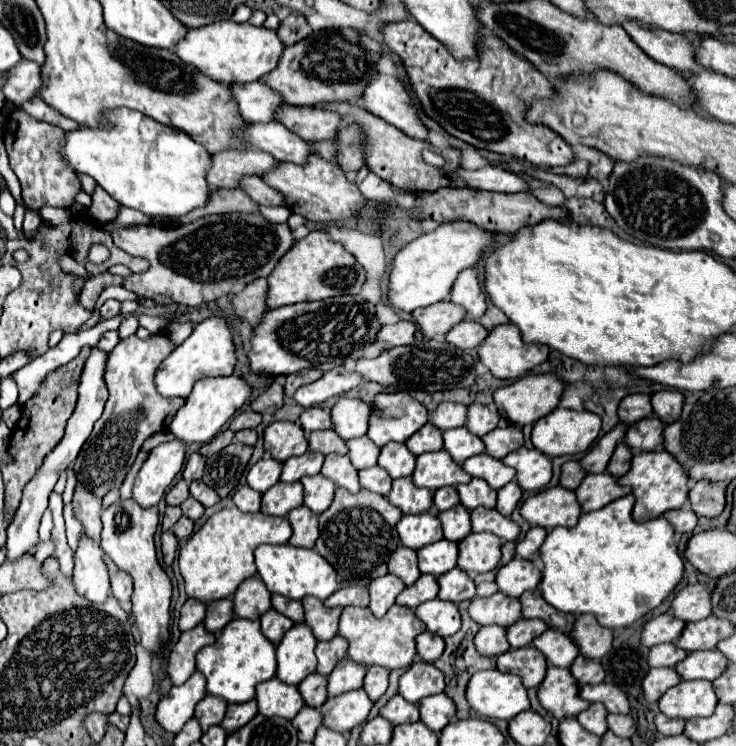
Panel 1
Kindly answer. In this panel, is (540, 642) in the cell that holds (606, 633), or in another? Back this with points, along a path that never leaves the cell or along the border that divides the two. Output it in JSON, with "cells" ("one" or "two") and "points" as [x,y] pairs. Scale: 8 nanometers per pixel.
{"cells":"two","points":[[570,635],[570,638],[576,643],[576,646],[578,646],[580,654]]}

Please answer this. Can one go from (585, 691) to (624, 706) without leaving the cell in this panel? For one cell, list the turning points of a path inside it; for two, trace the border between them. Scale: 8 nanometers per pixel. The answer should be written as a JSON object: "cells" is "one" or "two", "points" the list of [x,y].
{"cells":"one","points":[[622,705]]}

